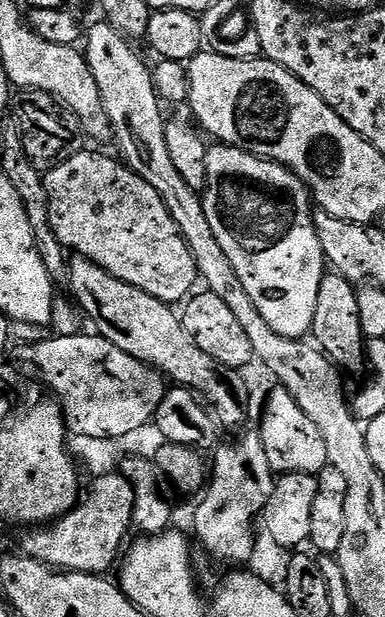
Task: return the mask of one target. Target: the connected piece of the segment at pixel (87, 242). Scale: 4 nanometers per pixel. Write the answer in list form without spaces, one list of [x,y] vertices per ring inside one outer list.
[[[78,150],[74,156],[44,173],[51,230],[70,253],[98,264],[115,278],[151,294],[151,298],[159,298],[170,306],[180,305],[199,284],[195,258],[161,195],[133,173],[128,164],[117,160],[101,152]]]

